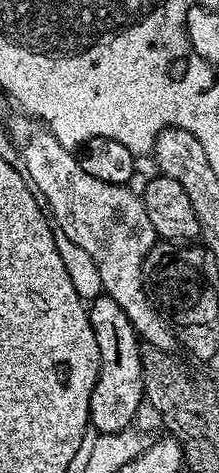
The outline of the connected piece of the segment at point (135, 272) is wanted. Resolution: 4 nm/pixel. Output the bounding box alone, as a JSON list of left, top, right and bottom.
[22,133,172,350]

